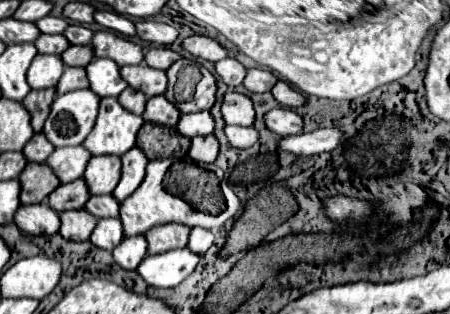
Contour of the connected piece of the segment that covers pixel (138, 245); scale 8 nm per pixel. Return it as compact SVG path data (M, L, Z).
M141 234L123 238L121 244L113 248L115 262L127 270L135 270L145 256L147 256L147 240Z

